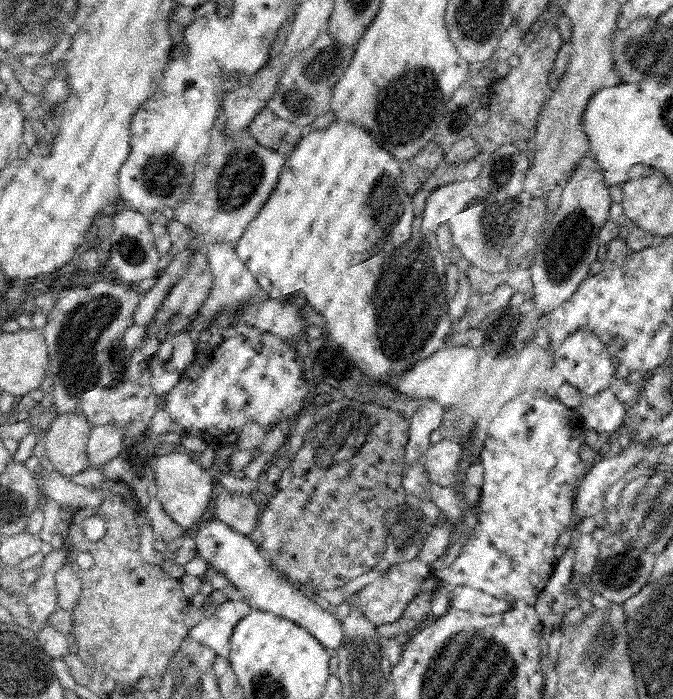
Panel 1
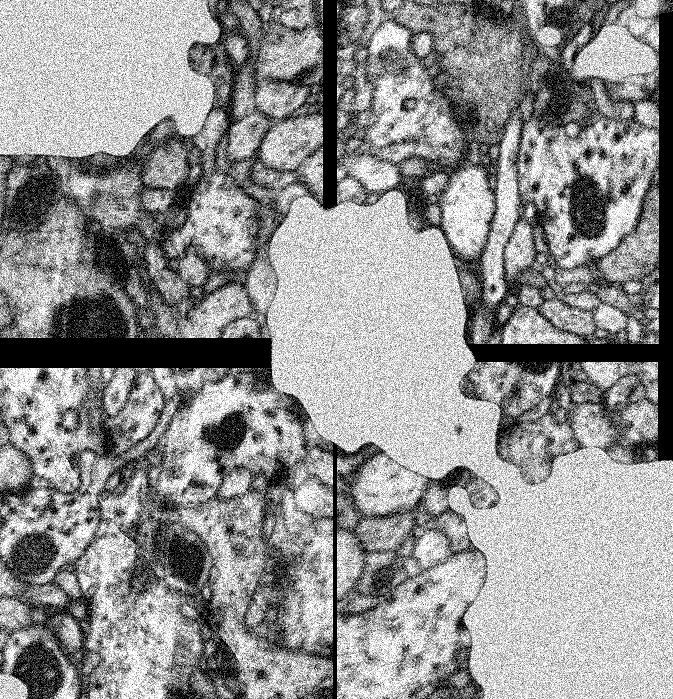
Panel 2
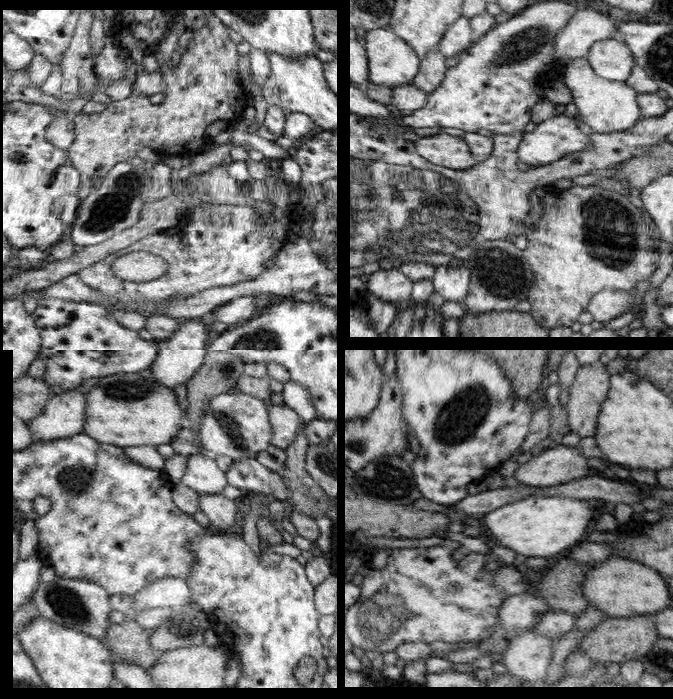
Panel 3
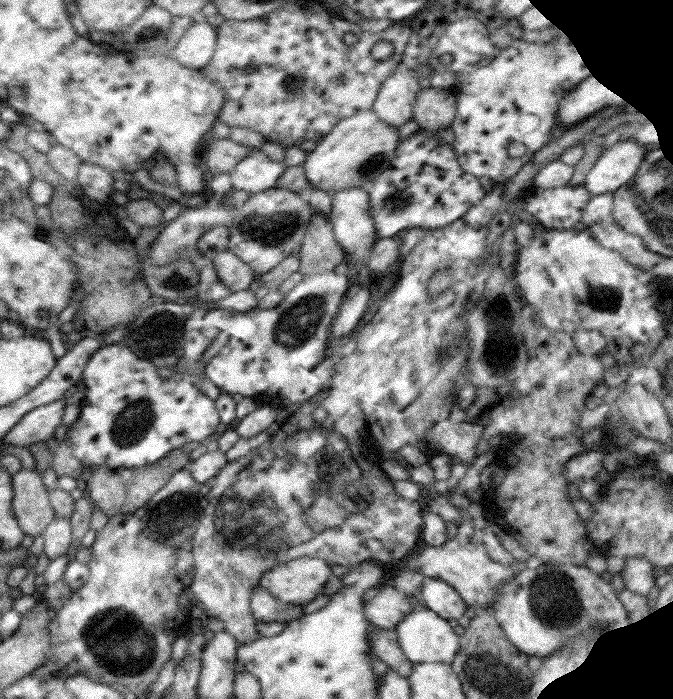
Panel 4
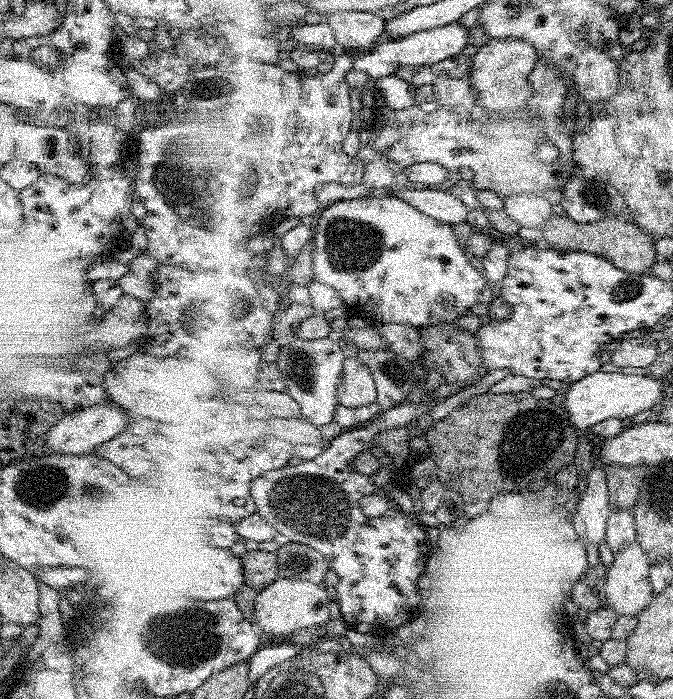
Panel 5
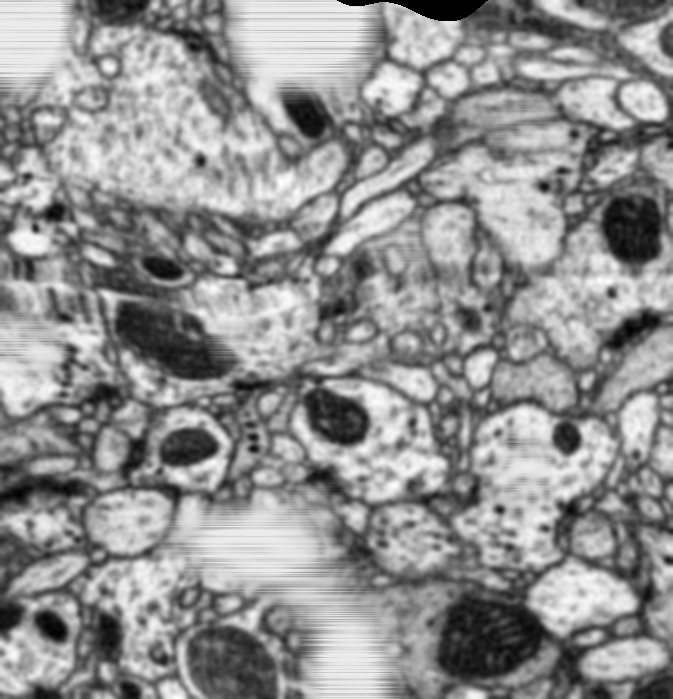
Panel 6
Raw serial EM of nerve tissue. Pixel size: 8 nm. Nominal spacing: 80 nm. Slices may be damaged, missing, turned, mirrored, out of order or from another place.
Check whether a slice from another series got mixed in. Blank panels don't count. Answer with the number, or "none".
1

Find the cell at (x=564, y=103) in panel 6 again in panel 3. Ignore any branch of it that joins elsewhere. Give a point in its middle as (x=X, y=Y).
(x=606, y=106)

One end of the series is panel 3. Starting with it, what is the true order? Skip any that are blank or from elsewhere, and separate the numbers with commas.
3, 4, 2, 5, 6

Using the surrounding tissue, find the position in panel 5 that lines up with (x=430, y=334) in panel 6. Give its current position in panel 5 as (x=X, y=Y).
(x=458, y=170)

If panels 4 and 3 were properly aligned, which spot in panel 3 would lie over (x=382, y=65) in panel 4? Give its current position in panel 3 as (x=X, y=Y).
(x=36, y=460)

